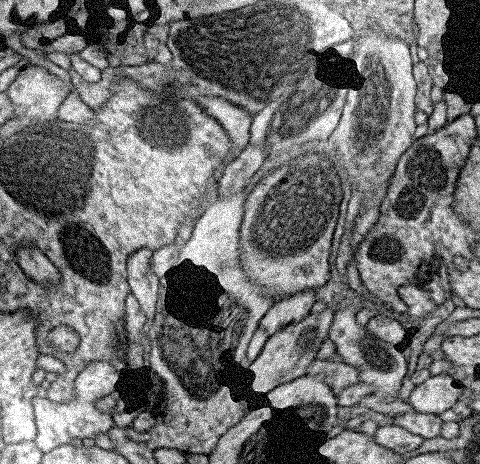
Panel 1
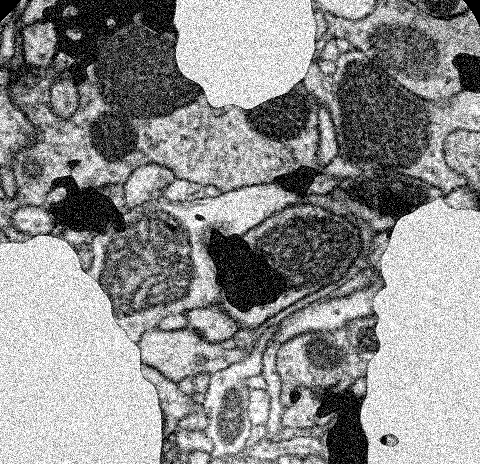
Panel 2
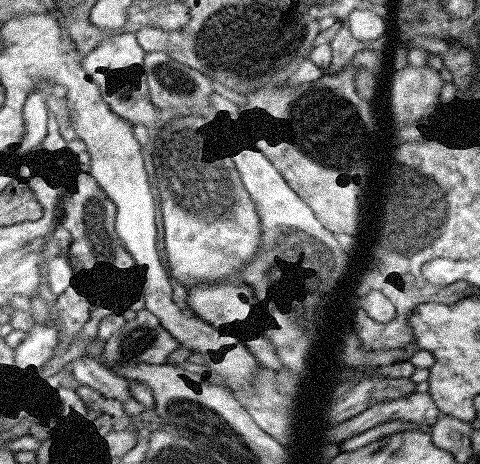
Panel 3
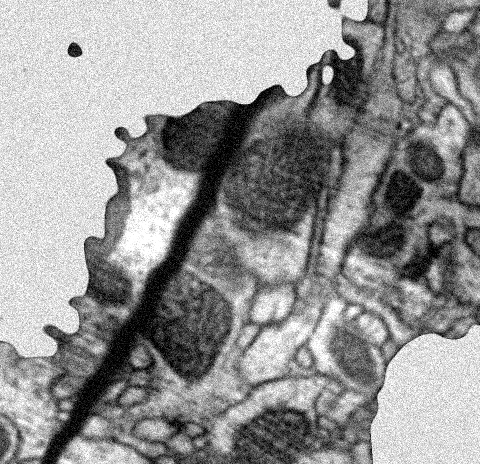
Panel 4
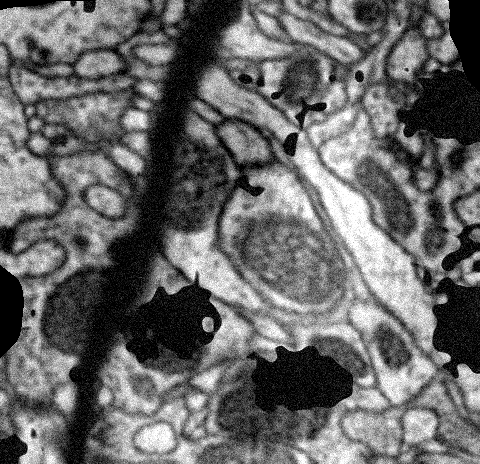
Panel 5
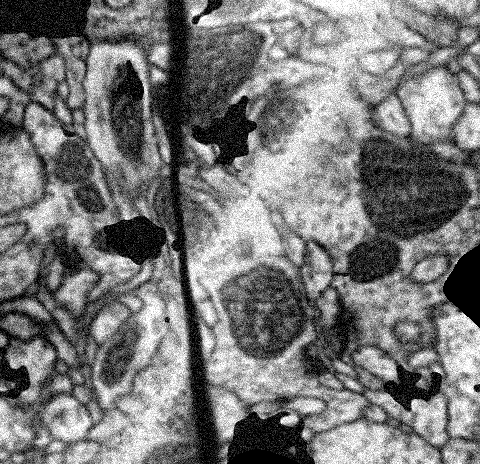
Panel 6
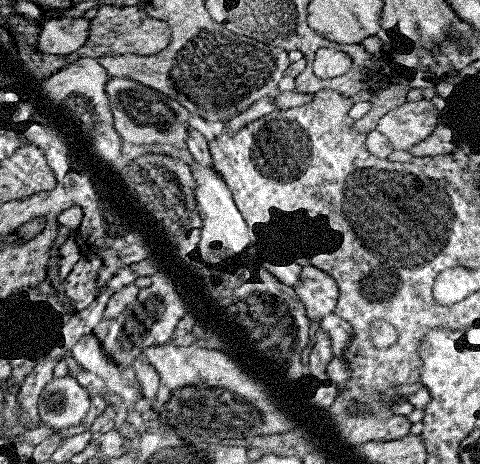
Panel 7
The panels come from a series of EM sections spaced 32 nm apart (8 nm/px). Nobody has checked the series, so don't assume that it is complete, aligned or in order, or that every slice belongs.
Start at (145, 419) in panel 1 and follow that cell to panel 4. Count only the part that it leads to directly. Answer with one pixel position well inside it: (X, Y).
(132, 395)

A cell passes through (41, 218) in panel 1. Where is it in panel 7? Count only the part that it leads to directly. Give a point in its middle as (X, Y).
(307, 189)

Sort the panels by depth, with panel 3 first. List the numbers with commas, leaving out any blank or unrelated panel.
3, 5, 7, 4, 2, 6, 1

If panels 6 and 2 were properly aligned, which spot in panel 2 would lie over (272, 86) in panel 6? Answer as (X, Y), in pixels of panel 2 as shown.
(312, 91)

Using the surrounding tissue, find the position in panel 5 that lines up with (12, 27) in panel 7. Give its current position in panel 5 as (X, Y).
(465, 428)

